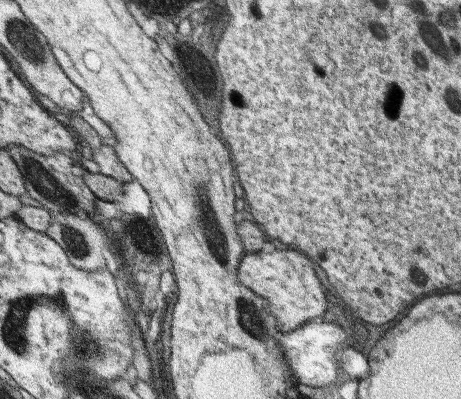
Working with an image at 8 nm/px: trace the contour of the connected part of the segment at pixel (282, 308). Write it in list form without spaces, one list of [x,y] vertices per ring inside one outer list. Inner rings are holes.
[[[274,250],[270,253],[257,251],[247,253],[240,260],[237,279],[254,294],[261,296],[267,304],[271,315],[281,325],[281,331],[293,331],[315,317],[321,317],[327,309],[323,287],[313,271],[313,261],[299,255],[295,250]]]

